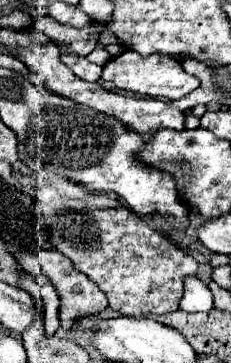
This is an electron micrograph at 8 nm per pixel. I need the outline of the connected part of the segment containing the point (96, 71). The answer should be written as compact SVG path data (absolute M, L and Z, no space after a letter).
M60 48L60 52L62 52L62 62L64 62L68 68L72 68L72 72L74 72L78 78L88 80L88 82L98 82L98 80L100 80L102 66L88 62L86 58L74 56L74 54L66 52L64 48Z

